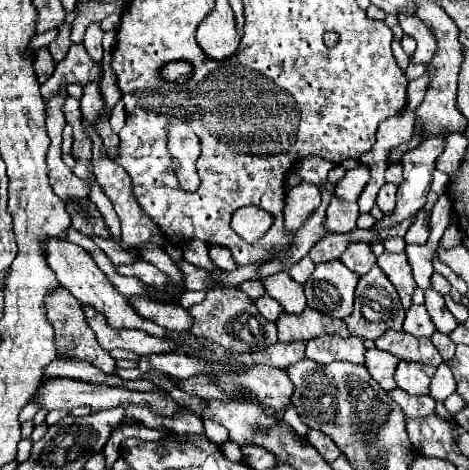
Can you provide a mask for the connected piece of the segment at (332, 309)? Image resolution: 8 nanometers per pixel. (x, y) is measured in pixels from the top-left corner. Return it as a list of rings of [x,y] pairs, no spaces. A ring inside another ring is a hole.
[[[341,260],[317,264],[305,282],[307,306],[333,318],[345,318],[353,310],[353,294],[357,282],[359,276]]]

